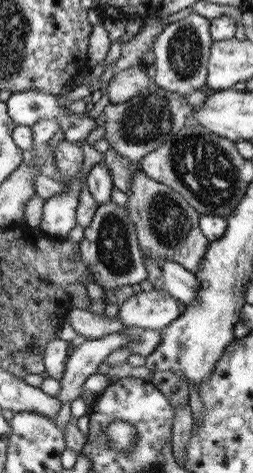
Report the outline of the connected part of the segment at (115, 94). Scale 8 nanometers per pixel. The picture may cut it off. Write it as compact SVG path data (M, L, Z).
M131 66L123 70L115 70L113 78L106 84L107 96L110 104L121 104L140 91L146 89L152 83L152 79L141 70L139 66Z

